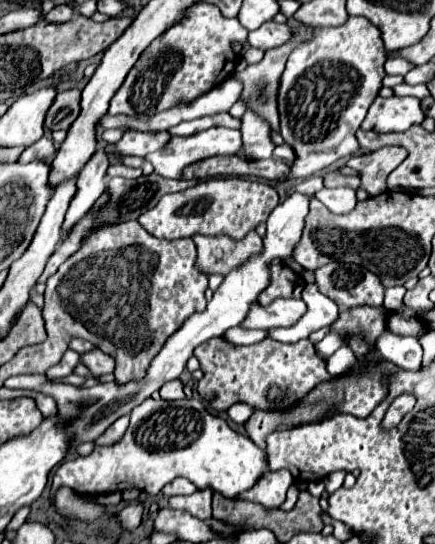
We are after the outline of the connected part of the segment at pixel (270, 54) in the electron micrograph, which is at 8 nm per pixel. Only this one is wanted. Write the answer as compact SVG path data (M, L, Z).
M295 21L295 31L293 33L295 35L285 45L275 47L275 49L269 49L265 53L265 57L263 57L261 63L249 65L245 71L235 73L237 77L245 77L245 89L243 89L241 97L245 97L247 99L247 105L253 107L257 113L261 113L271 123L271 139L273 139L275 145L281 145L283 143L283 137L279 133L279 113L277 113L277 85L279 85L279 77L281 77L281 73L285 69L285 63L287 63L291 51L297 49L301 43L305 43L305 41L309 41L313 37L313 27L307 27L307 25Z

